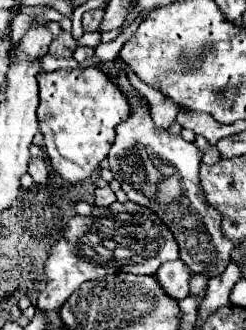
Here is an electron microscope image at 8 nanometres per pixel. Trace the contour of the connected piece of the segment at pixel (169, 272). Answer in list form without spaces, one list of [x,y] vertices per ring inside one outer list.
[[[177,259],[163,263],[157,273],[157,281],[161,289],[175,301],[181,301],[189,295],[189,277],[191,277],[189,269],[181,265],[181,261]]]

